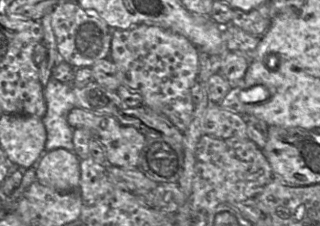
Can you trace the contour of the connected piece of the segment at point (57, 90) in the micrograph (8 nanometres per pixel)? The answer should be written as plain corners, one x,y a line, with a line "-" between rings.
51,77
44,87
44,96
47,104
46,114
42,117
47,132
45,151
63,148
73,152
74,128
67,121
69,112
77,107
72,84

